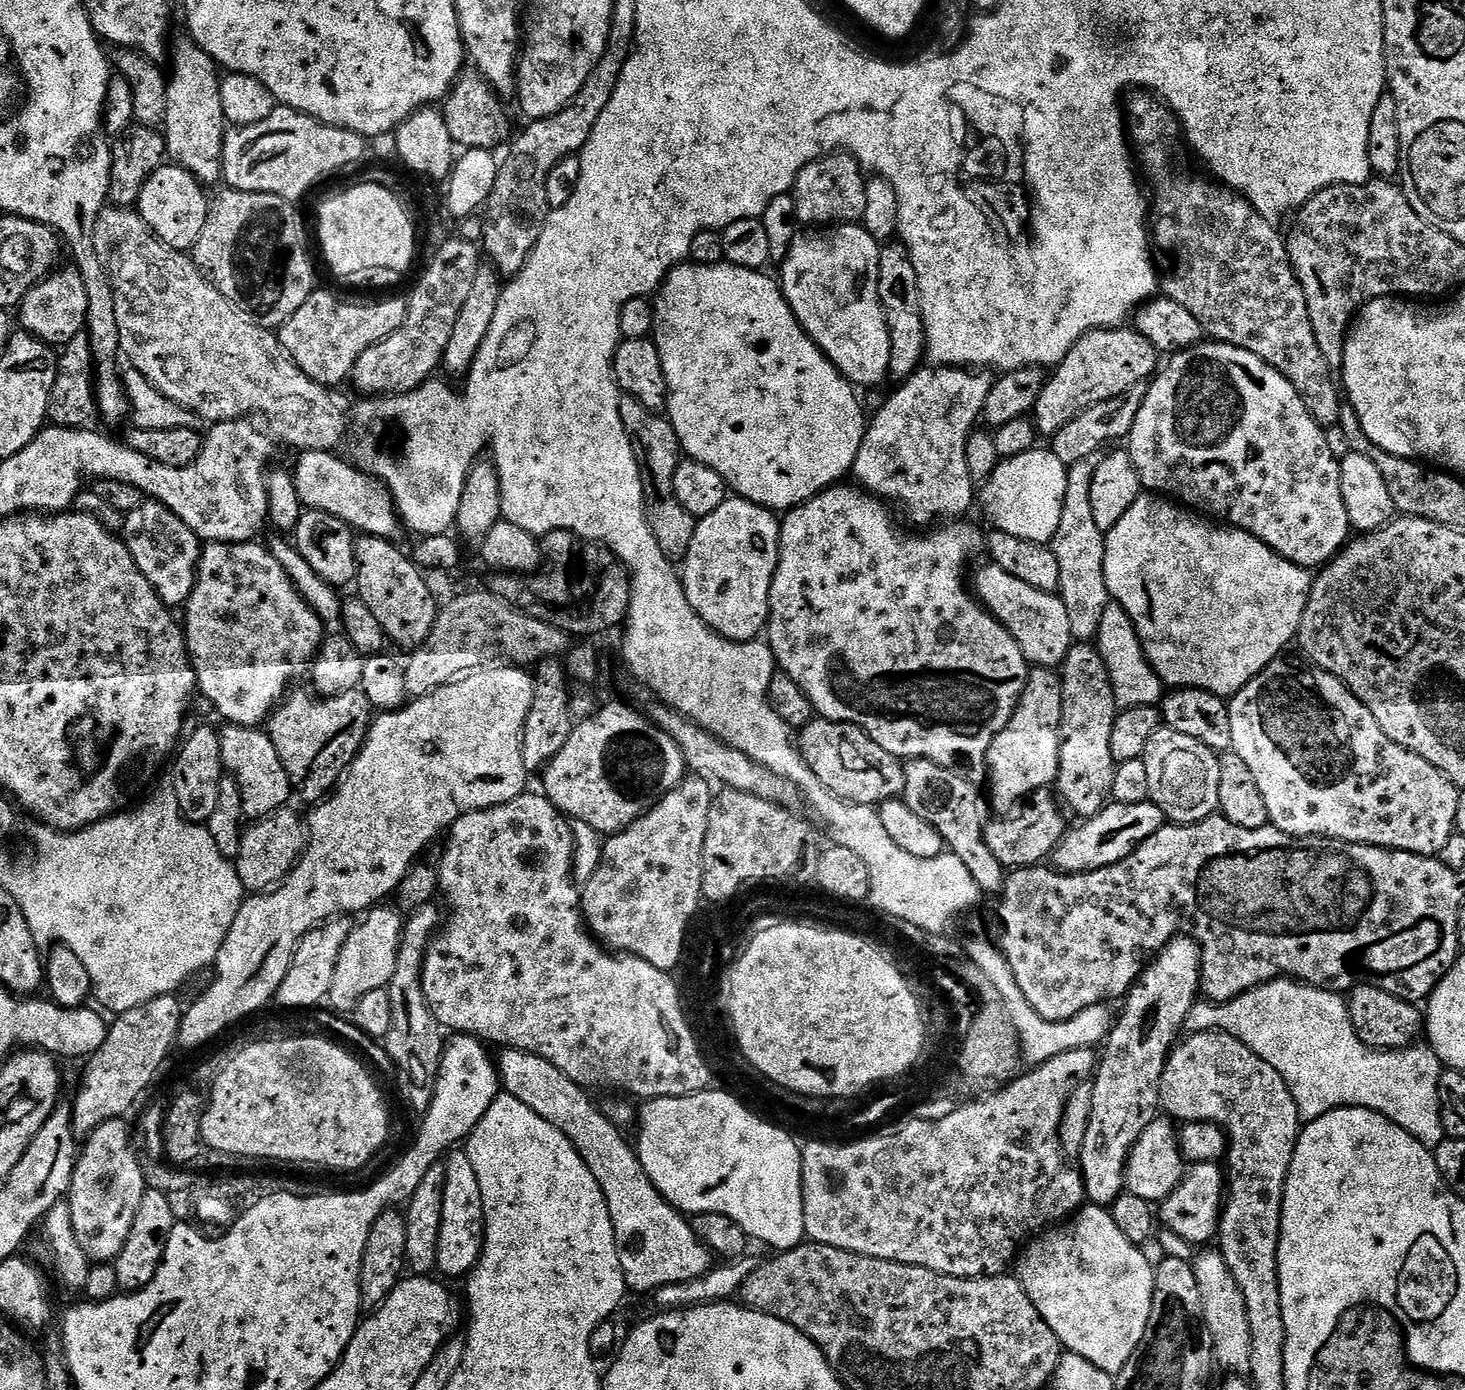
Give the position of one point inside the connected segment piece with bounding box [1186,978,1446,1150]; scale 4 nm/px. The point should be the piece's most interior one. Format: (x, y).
(1305, 1033)

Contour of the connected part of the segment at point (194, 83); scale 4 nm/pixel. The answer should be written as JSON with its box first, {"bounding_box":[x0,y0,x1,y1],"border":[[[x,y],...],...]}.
{"bounding_box":[162,38,226,185],"border":[[[185,38],[171,45],[172,72],[167,77],[168,105],[162,125],[168,144],[167,159],[177,168],[185,168],[201,185],[220,184],[224,174],[224,133],[226,121],[220,93],[221,69],[215,60],[199,48],[195,40]]]}

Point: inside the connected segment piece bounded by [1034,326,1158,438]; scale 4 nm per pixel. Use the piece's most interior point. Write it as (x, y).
(1106, 362)

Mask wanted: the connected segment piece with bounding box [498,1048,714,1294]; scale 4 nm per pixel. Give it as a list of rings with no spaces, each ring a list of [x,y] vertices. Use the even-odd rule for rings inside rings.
[[[504,1048],[498,1056],[498,1071],[503,1091],[507,1095],[518,1098],[522,1106],[530,1106],[538,1118],[546,1118],[554,1130],[562,1130],[566,1138],[578,1150],[578,1154],[590,1166],[590,1174],[602,1186],[602,1194],[606,1198],[606,1206],[610,1210],[610,1220],[614,1222],[614,1242],[618,1246],[618,1262],[622,1262],[624,1281],[634,1293],[655,1293],[657,1288],[665,1288],[671,1284],[681,1284],[696,1280],[713,1267],[714,1257],[708,1248],[694,1234],[691,1223],[685,1213],[668,1202],[663,1194],[656,1189],[654,1182],[646,1174],[637,1149],[628,1145],[625,1134],[614,1122],[603,1113],[601,1105],[591,1100],[589,1093],[580,1085],[575,1084],[558,1066],[546,1062],[546,1058],[538,1058],[529,1052],[520,1052],[517,1048]]]

